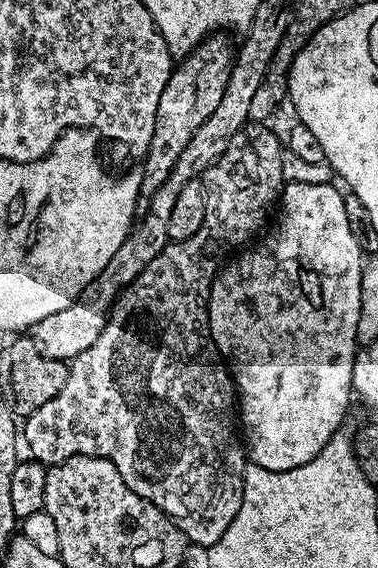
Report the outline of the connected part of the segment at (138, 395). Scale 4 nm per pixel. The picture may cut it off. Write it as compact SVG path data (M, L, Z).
M267 126L244 127L242 132L239 132L231 139L225 154L221 154L221 158L217 158L205 173L207 209L205 210L205 222L201 226L201 230L197 230L197 234L193 234L193 238L188 240L168 242L161 250L161 254L157 254L157 258L153 258L153 262L149 262L149 266L145 266L145 270L141 270L139 277L120 292L114 308L111 309L111 317L107 320L105 330L101 330L101 335L98 336L97 342L93 342L93 346L89 346L89 350L85 350L85 354L77 354L77 358L70 361L67 369L67 381L65 386L61 386L61 394L57 394L57 398L53 398L49 402L45 402L45 406L41 406L41 410L37 410L31 416L26 417L24 424L27 425L24 428L22 425L21 428L21 436L25 441L26 451L28 448L31 451L28 453L44 466L59 464L62 460L68 460L74 456L100 456L109 462L113 462L113 466L117 466L121 478L125 478L125 486L129 486L129 490L133 490L133 494L153 502L153 506L157 506L162 510L186 534L188 541L195 546L216 544L225 534L225 530L229 530L233 518L237 518L237 510L241 510L241 502L243 501L245 477L249 463L244 441L237 431L235 382L228 365L223 357L220 356L217 346L211 341L207 331L207 303L211 293L211 284L224 263L223 251L226 248L239 250L248 242L254 241L260 235L260 233L258 234L259 227L266 222L267 215L271 212L271 207L274 204L276 207L285 187L283 178L284 155L285 148L281 143L280 137L278 140L267 129Z

